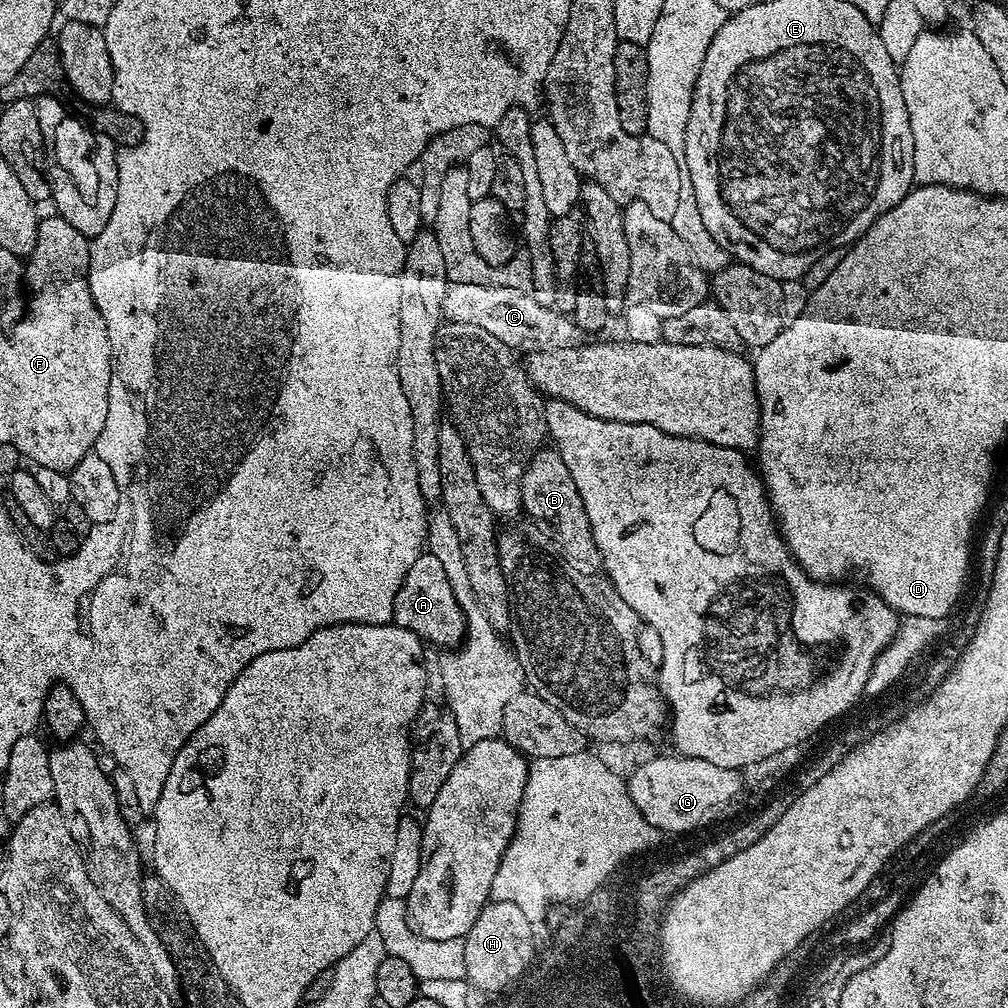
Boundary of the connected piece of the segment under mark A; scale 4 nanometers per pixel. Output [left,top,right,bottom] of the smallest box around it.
[392,550,468,650]

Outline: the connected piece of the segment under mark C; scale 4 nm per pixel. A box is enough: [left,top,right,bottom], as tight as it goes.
[441,282,582,354]

